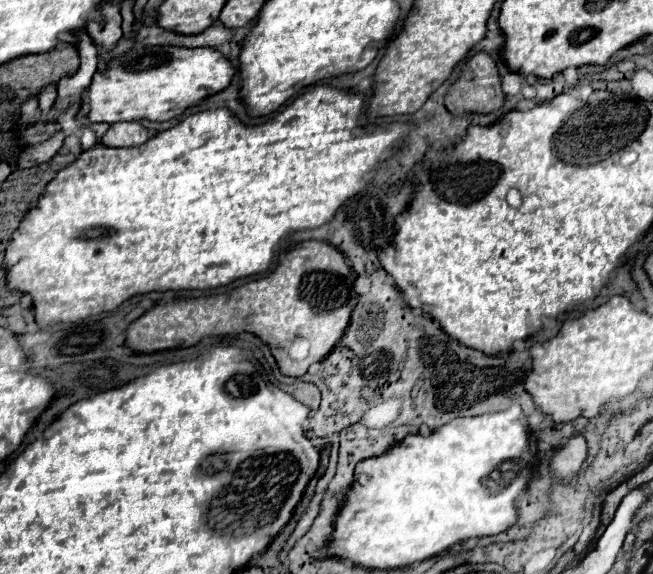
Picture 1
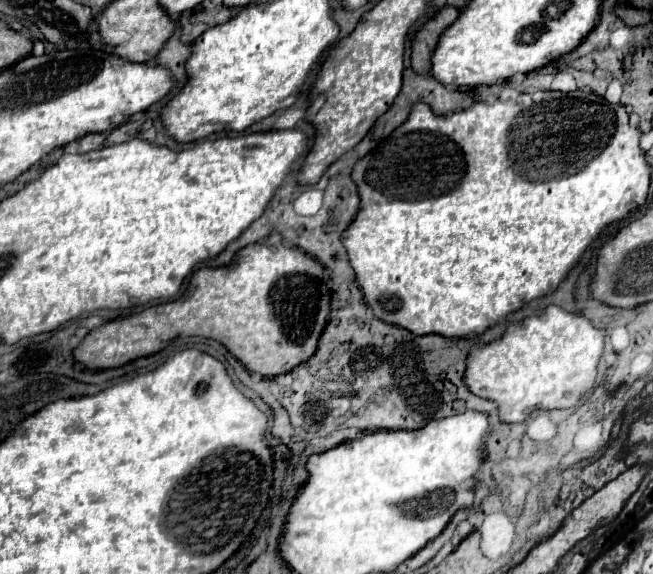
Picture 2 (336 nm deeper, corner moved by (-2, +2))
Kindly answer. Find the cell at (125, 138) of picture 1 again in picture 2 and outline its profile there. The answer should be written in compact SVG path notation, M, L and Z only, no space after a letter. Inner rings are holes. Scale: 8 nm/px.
M86 134L78 140L80 142L80 152L98 150L98 148L104 146L104 140L106 140L106 134Z

